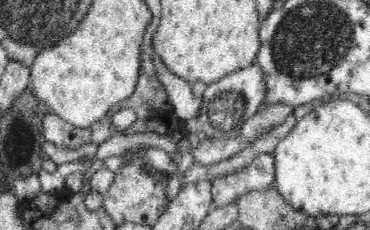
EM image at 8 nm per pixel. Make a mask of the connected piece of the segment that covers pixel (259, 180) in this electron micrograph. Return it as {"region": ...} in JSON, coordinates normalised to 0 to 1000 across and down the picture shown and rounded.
{"region":[[[703,665],[659,739],[581,774],[573,813],[573,900],[614,896],[651,848],[678,826],[711,830],[738,796],[738,665]]]}

